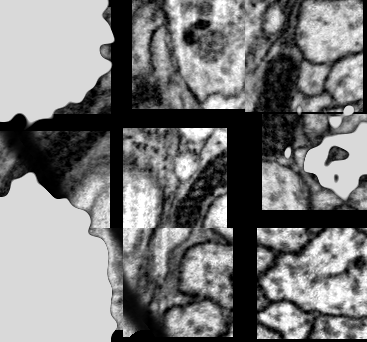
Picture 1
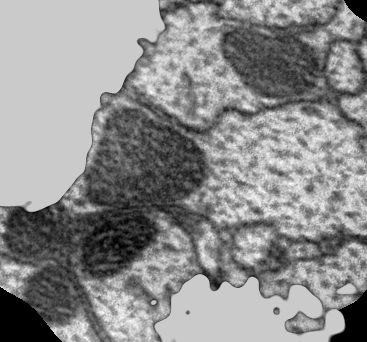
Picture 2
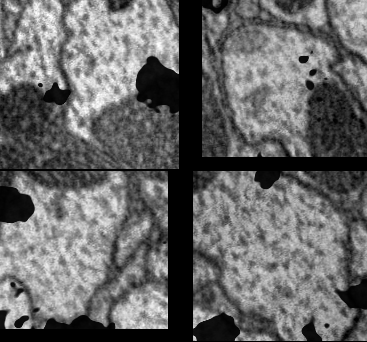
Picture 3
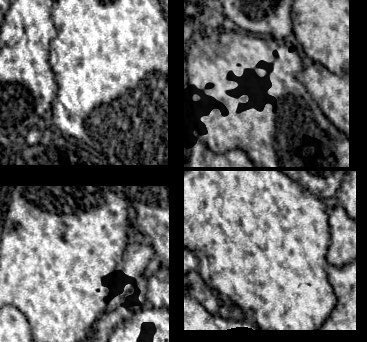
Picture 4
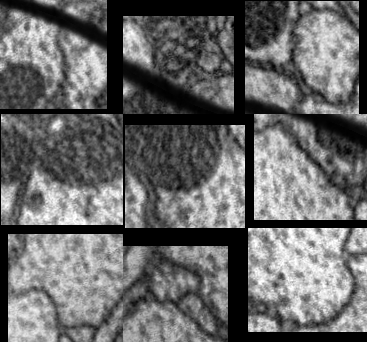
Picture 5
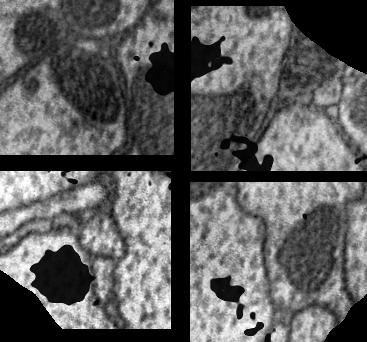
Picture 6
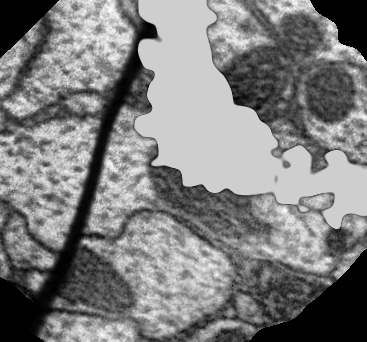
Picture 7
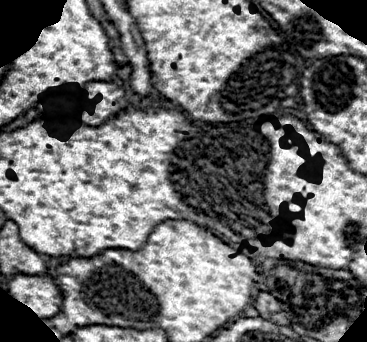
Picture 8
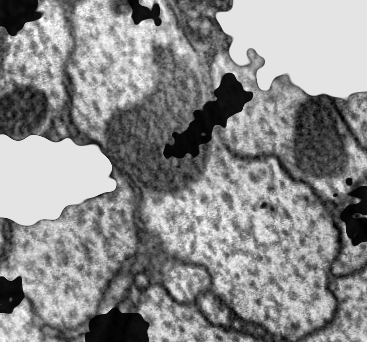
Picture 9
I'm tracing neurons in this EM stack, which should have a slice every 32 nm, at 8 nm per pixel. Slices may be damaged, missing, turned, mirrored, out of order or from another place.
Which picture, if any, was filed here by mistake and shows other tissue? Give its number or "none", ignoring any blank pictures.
1

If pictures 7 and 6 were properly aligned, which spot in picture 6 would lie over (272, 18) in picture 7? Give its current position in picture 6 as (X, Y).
(20, 59)

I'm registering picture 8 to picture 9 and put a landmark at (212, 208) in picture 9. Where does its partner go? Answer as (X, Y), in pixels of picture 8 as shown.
(137, 169)

